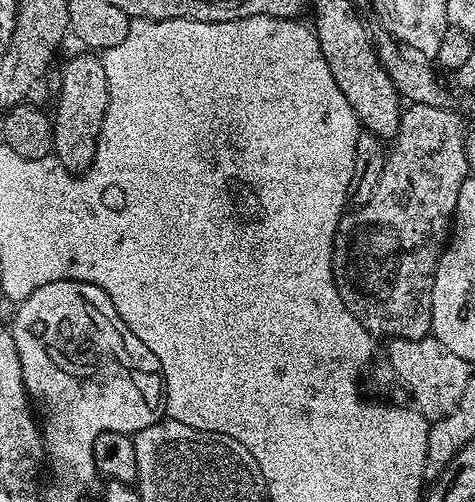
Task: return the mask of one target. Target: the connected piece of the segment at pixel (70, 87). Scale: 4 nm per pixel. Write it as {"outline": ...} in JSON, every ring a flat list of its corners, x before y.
{"outline":[[90,51,78,53,62,69,62,87,58,106,52,109,54,122,54,151,62,166,75,175,85,173,96,155,104,115,110,102,110,80,102,66,101,56]]}

